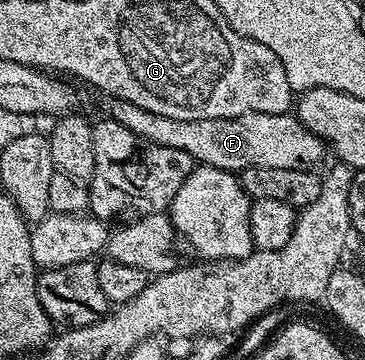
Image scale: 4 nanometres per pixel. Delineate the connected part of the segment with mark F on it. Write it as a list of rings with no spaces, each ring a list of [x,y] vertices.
[[[111,99],[109,115],[120,126],[128,126],[132,134],[160,146],[172,146],[172,150],[184,150],[198,164],[223,168],[238,174],[243,168],[267,168],[268,170],[314,170],[325,156],[328,145],[312,130],[301,124],[297,116],[284,114],[240,114],[236,118],[200,118],[181,120],[164,114],[152,114],[132,102]]]

